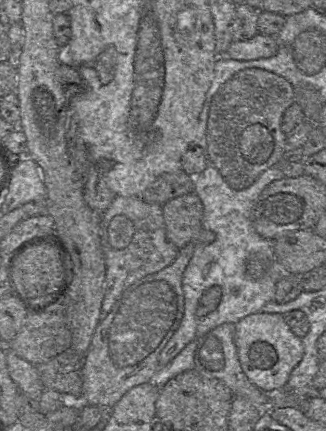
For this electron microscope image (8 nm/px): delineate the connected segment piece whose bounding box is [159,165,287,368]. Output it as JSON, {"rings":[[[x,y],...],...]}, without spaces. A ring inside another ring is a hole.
{"rings":[[[212,165],[194,177],[194,193],[200,198],[204,209],[203,228],[214,232],[215,240],[211,243],[196,243],[182,279],[184,315],[160,353],[159,368],[168,364],[191,341],[221,324],[236,324],[274,301],[276,285],[287,273],[275,256],[273,240],[265,239],[255,231],[251,213],[264,188],[284,177],[281,167],[276,165],[264,171],[252,185],[243,190],[230,188]],[[213,286],[221,288],[219,305],[198,321],[196,310],[199,300]]]}

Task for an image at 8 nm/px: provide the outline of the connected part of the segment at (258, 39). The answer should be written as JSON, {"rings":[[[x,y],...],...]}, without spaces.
{"rings":[[[258,33],[244,41],[233,41],[226,52],[226,56],[235,60],[256,60],[269,58],[278,51],[275,36]]]}

